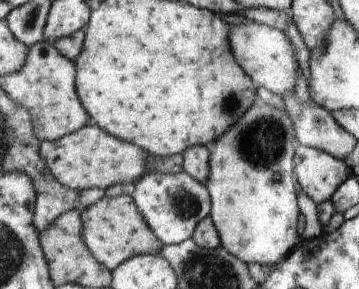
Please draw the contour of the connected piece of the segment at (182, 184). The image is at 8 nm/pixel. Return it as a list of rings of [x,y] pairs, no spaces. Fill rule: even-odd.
[[[158,171],[147,173],[135,184],[132,198],[137,198],[136,206],[141,206],[140,214],[149,218],[149,227],[164,245],[188,241],[196,232],[197,226],[212,213],[212,198],[206,184],[184,171],[179,174]]]

